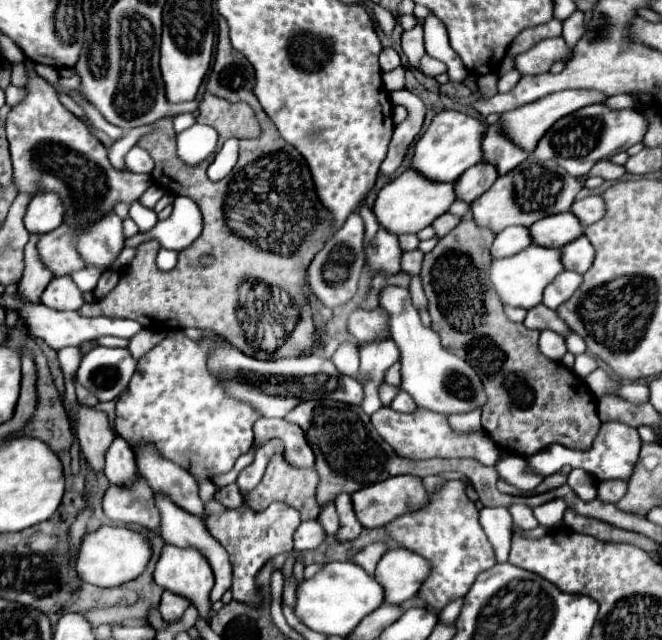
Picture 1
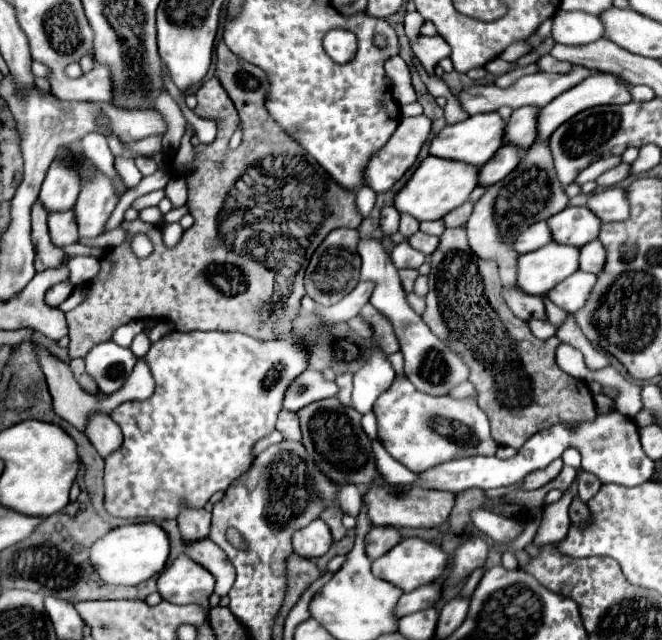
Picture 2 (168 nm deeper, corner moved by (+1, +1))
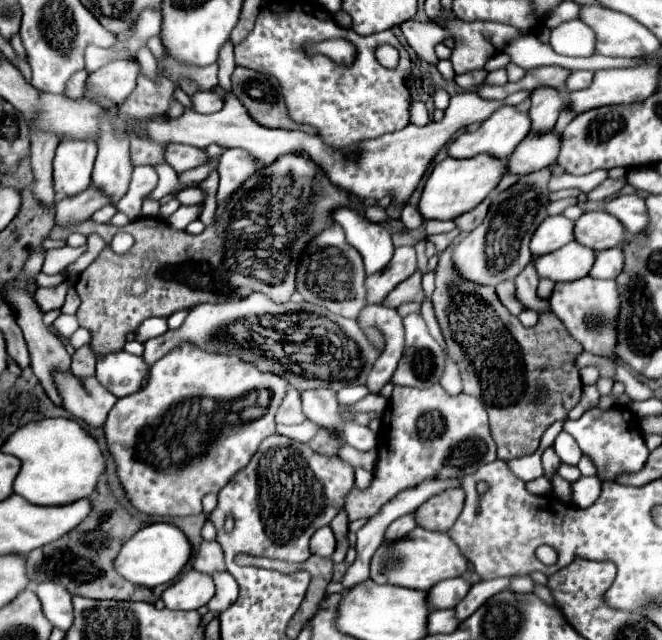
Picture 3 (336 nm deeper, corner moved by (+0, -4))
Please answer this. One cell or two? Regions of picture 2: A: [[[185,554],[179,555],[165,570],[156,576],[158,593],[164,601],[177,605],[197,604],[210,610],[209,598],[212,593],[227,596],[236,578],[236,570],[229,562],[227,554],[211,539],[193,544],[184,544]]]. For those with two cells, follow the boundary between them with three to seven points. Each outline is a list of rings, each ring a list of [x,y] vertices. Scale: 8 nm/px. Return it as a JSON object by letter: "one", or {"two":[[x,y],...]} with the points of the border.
{"A":{"two":[[185,554],[210,572],[215,580],[214,591]]}}

